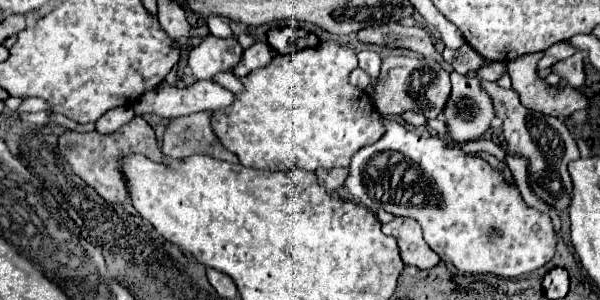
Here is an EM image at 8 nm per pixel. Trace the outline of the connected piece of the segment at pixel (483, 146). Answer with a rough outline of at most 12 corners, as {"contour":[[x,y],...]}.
{"contour":[[486,138],[462,144],[466,152],[488,152],[504,162],[506,152]]}

